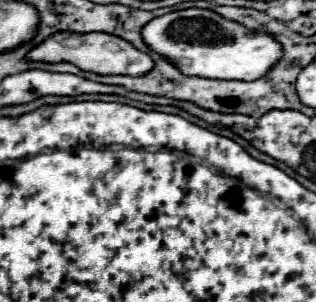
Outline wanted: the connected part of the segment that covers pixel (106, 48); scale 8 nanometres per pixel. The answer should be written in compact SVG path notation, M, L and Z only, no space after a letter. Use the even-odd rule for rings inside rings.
M58 32L58 34L52 34L42 44L34 46L26 54L26 60L30 60L30 62L48 62L48 64L70 62L70 64L78 66L80 70L96 72L96 74L142 76L142 74L148 74L152 70L152 58L148 54L136 50L124 38L118 38L118 36L112 36L112 34L102 34L102 32L90 32L90 34Z

